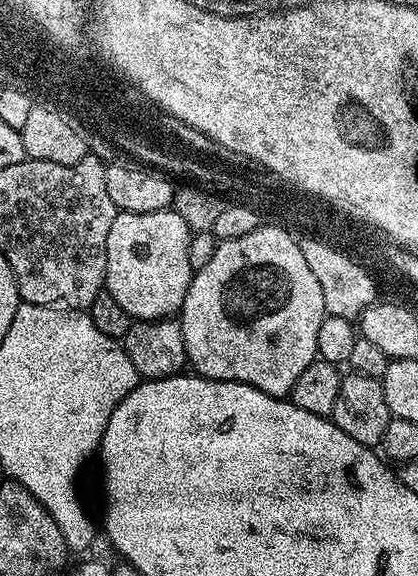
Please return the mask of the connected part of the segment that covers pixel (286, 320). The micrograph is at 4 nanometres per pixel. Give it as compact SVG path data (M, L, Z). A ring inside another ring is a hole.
M262 223L248 235L221 242L218 250L197 269L180 310L186 360L193 372L213 381L235 381L285 398L301 373L318 357L316 331L327 317L324 295L316 275L304 260L299 238L278 223Z

